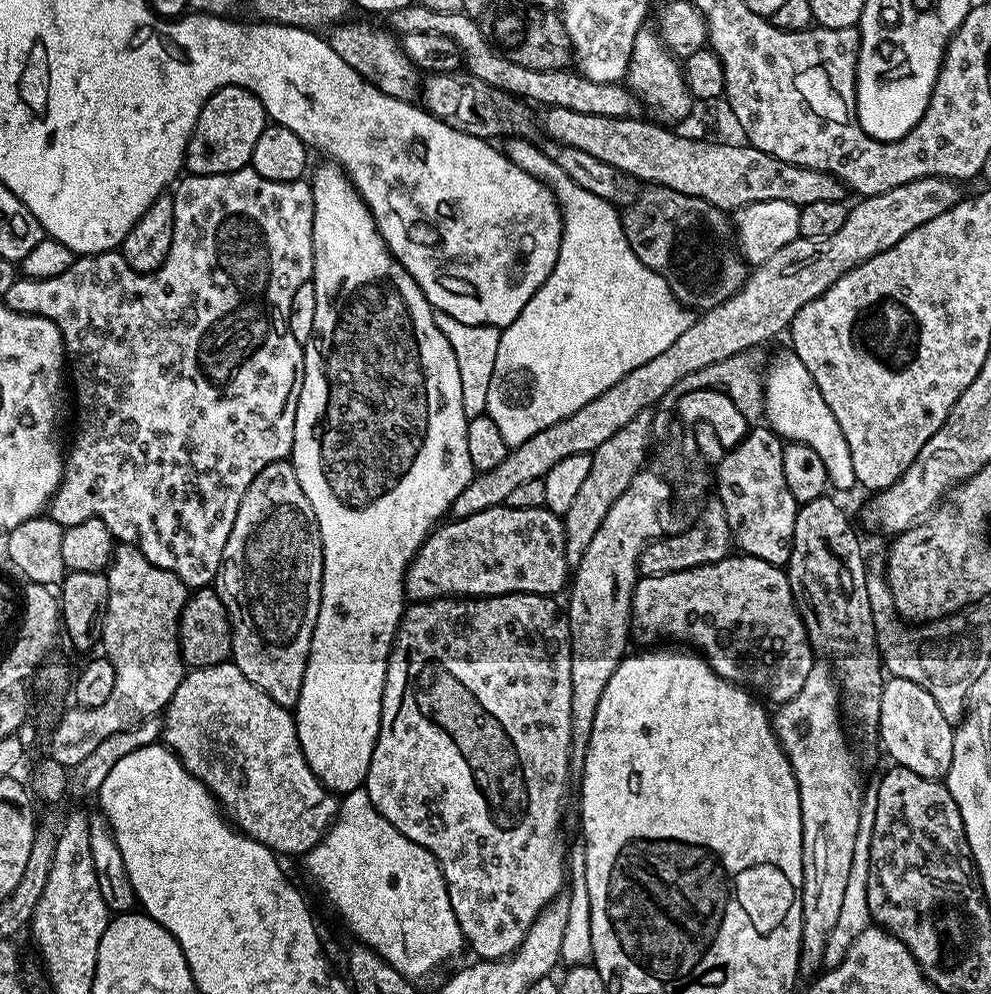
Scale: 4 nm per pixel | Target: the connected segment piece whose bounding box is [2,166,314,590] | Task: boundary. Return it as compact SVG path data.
M251 166L213 176L188 174L175 188L172 196L174 242L170 242L170 254L158 270L135 272L120 250L99 252L96 256L80 256L70 266L70 270L66 270L66 274L54 274L54 278L41 280L18 278L14 286L6 290L2 303L10 310L41 316L58 326L64 339L66 360L70 365L70 384L76 387L76 433L72 436L72 449L67 449L64 457L60 487L50 501L52 519L69 528L78 522L98 518L106 522L119 543L133 544L151 564L162 570L170 570L170 574L182 578L189 589L195 590L209 587L219 576L222 554L226 550L238 506L250 482L254 482L254 478L266 466L279 460L288 460L292 455L294 418L304 381L304 345L294 338L294 334L290 334L290 302L294 302L298 286L312 279L314 198L311 183L303 179L274 182L262 178Z

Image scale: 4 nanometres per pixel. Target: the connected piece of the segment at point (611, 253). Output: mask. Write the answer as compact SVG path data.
M518 134L511 138L513 140L502 144L504 155L510 158L510 162L514 162L514 166L526 170L526 174L530 174L535 180L541 180L556 195L556 201L562 206L564 233L554 270L546 278L544 285L530 298L530 302L526 302L526 306L518 314L518 318L514 318L514 322L500 333L498 359L494 361L494 374L490 378L490 394L486 394L486 406L488 407L486 415L494 422L494 426L498 426L509 449L517 448L528 438L534 438L534 434L538 434L540 430L546 430L548 426L554 426L556 422L570 418L576 410L582 410L582 406L586 406L586 402L590 402L594 398L598 398L598 394L610 390L610 386L614 386L623 376L630 374L630 370L650 362L650 358L658 358L658 354L662 354L662 350L667 350L668 347L674 346L674 342L678 342L679 336L687 330L690 323L689 313L684 305L677 300L664 278L646 267L638 258L638 254L634 254L634 250L630 250L630 242L624 233L624 221L617 205L598 198L598 194L590 194L590 190L582 190L582 186L578 186L578 182L574 182L570 178L570 174L566 174L566 170L562 170L562 166L558 166L558 162L554 162L548 157L539 143L537 145L531 144L528 138L523 138Z

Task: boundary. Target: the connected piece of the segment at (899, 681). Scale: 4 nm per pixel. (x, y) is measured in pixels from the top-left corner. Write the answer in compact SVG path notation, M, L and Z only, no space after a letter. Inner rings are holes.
M897 676L885 679L880 707L879 743L884 743L893 765L914 770L922 778L943 781L950 770L950 758L954 758L954 726L946 722L942 710L918 682L910 682Z

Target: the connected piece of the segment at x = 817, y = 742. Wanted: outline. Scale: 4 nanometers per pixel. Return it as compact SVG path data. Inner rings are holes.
M813 663L802 690L775 711L776 736L794 770L802 806L800 976L812 978L824 968L826 938L830 938L830 930L834 930L834 922L838 922L838 913L842 910L865 781L860 780L856 756L848 749L848 740L844 737L842 693L833 669L827 663Z

